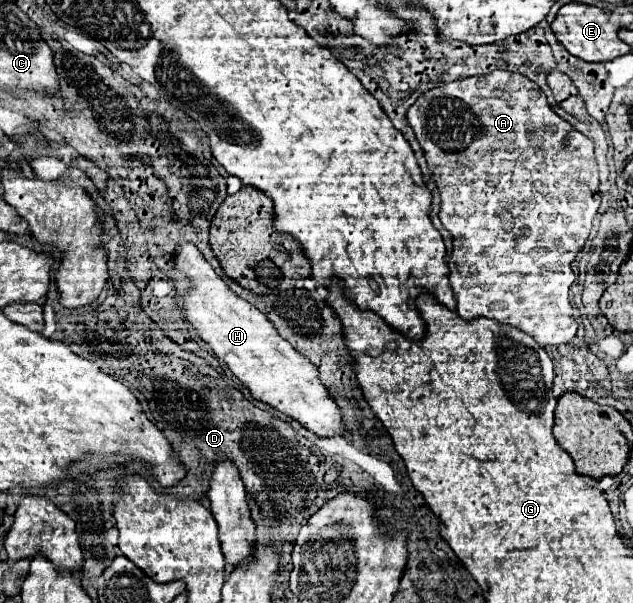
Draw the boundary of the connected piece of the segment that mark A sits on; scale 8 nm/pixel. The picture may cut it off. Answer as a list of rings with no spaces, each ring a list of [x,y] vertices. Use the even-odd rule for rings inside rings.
[[[494,70],[486,76],[470,76],[464,80],[456,80],[444,86],[438,86],[434,90],[424,92],[408,110],[408,122],[424,150],[428,168],[432,172],[432,178],[440,190],[442,204],[440,204],[440,220],[444,228],[454,238],[454,252],[450,256],[450,284],[458,302],[458,316],[464,320],[472,318],[492,318],[502,324],[520,328],[522,332],[530,334],[542,348],[556,346],[572,340],[578,332],[578,324],[574,320],[572,304],[568,290],[574,284],[576,276],[570,268],[576,254],[584,248],[584,242],[588,240],[592,220],[600,206],[600,194],[598,194],[598,166],[594,158],[594,146],[592,140],[588,140],[584,134],[574,130],[568,122],[564,122],[546,102],[544,92],[526,76],[506,72],[506,70]]]

